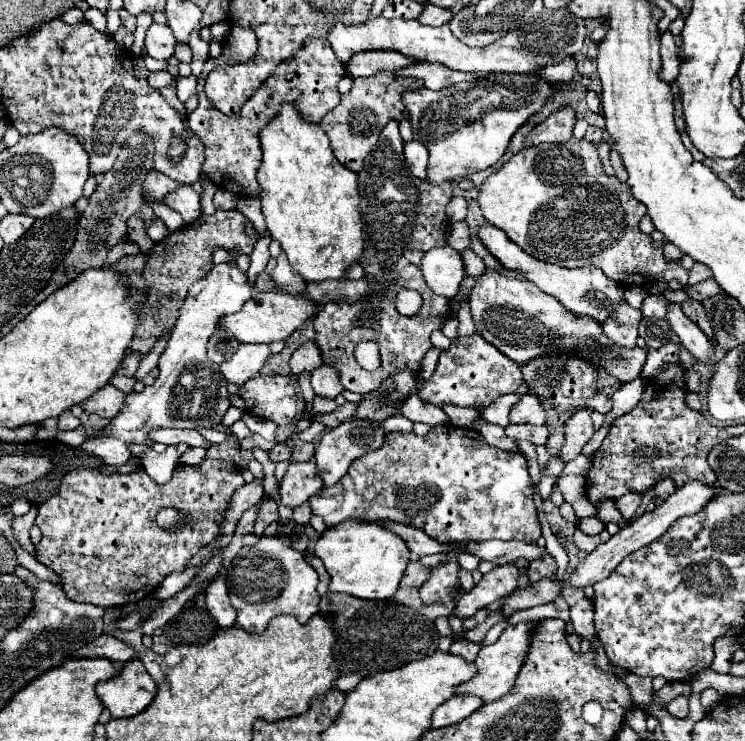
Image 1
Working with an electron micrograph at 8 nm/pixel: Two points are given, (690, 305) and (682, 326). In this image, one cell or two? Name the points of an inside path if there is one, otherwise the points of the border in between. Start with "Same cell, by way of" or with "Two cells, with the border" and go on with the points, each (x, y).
Two cells, with the border (681, 305), (685, 316), (695, 322), (705, 333), (705, 336), (708, 336), (713, 341)

